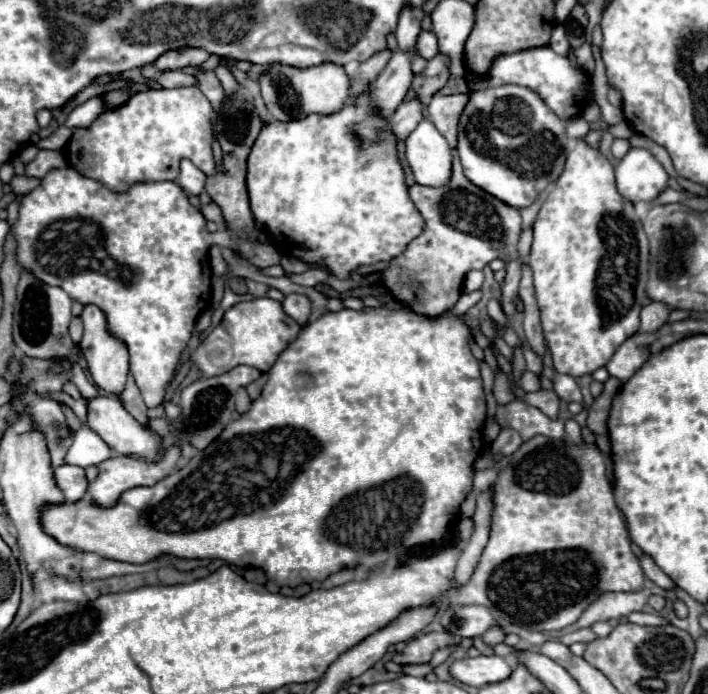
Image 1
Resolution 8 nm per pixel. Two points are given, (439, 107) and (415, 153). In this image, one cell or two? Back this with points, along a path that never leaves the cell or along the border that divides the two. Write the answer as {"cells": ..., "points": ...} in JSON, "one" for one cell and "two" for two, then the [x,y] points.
{"cells":"two","points":[[427,118],[436,126],[441,136],[444,136],[448,145],[454,149]]}

